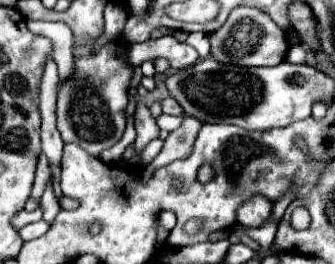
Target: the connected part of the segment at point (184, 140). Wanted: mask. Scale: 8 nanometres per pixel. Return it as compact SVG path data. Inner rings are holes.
M185 116L183 122L181 122L181 126L169 134L169 138L165 140L165 146L163 146L163 150L157 154L157 158L145 168L143 180L149 180L149 176L151 176L151 172L153 172L155 168L165 166L165 164L169 164L171 160L185 160L185 158L189 158L191 152L193 152L193 142L195 142L195 138L197 138L199 128L201 128L199 120L195 120L195 118L191 118L191 116Z

